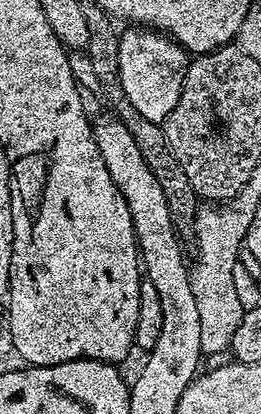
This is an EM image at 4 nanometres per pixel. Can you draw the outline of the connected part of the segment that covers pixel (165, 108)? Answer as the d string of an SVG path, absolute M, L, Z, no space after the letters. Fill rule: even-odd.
M149 26L136 27L120 33L119 79L123 94L127 94L127 102L131 102L131 106L135 106L143 118L161 124L179 102L191 56L173 37Z

